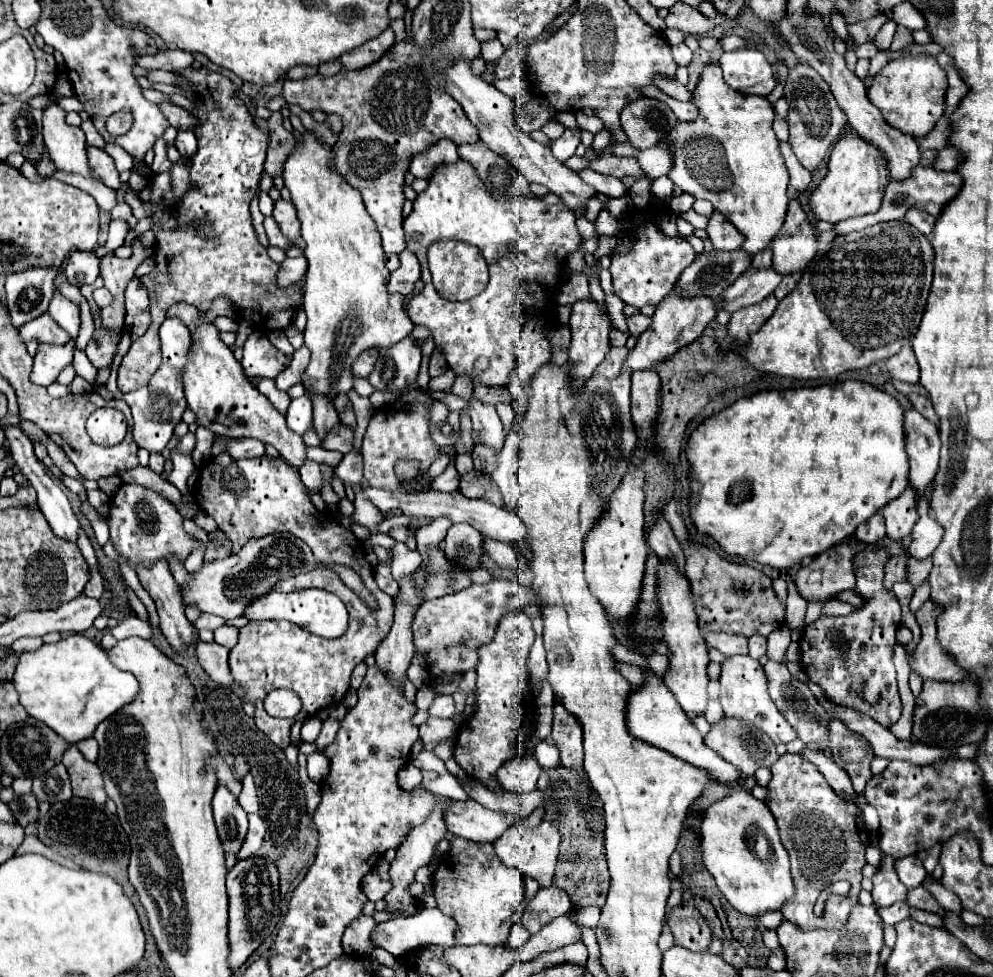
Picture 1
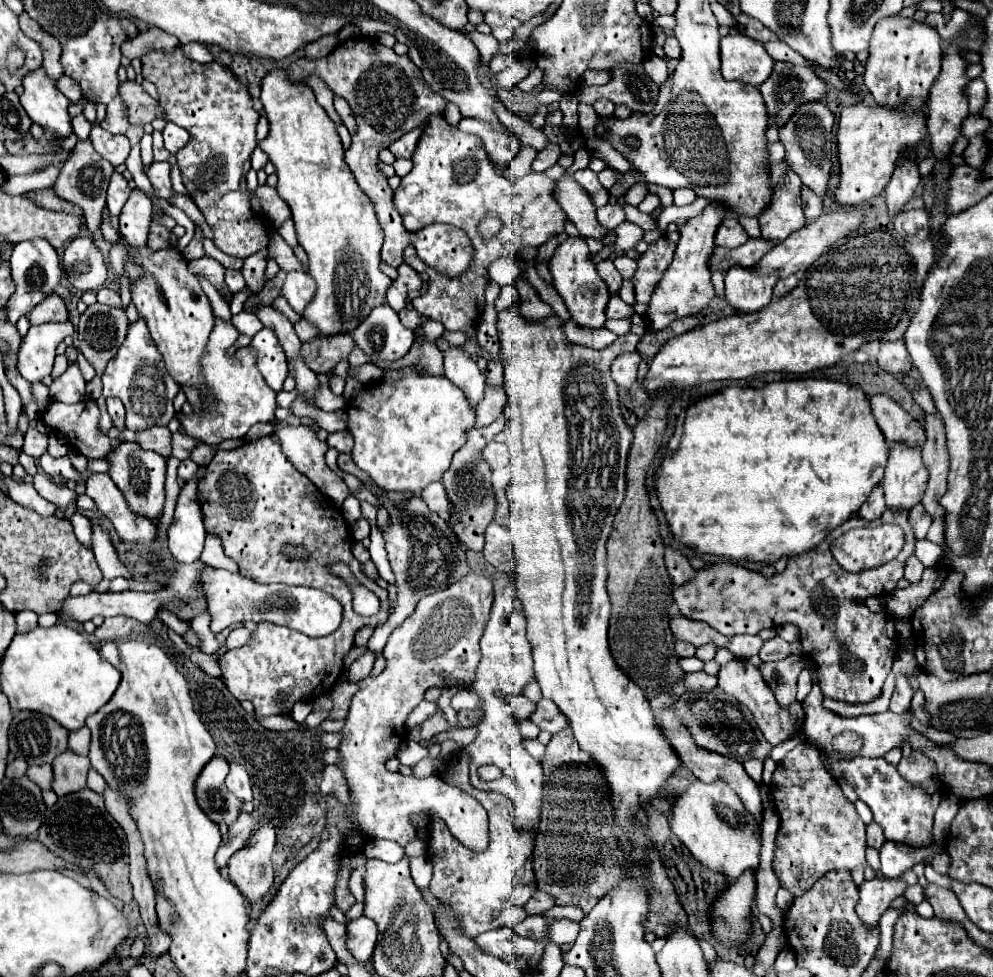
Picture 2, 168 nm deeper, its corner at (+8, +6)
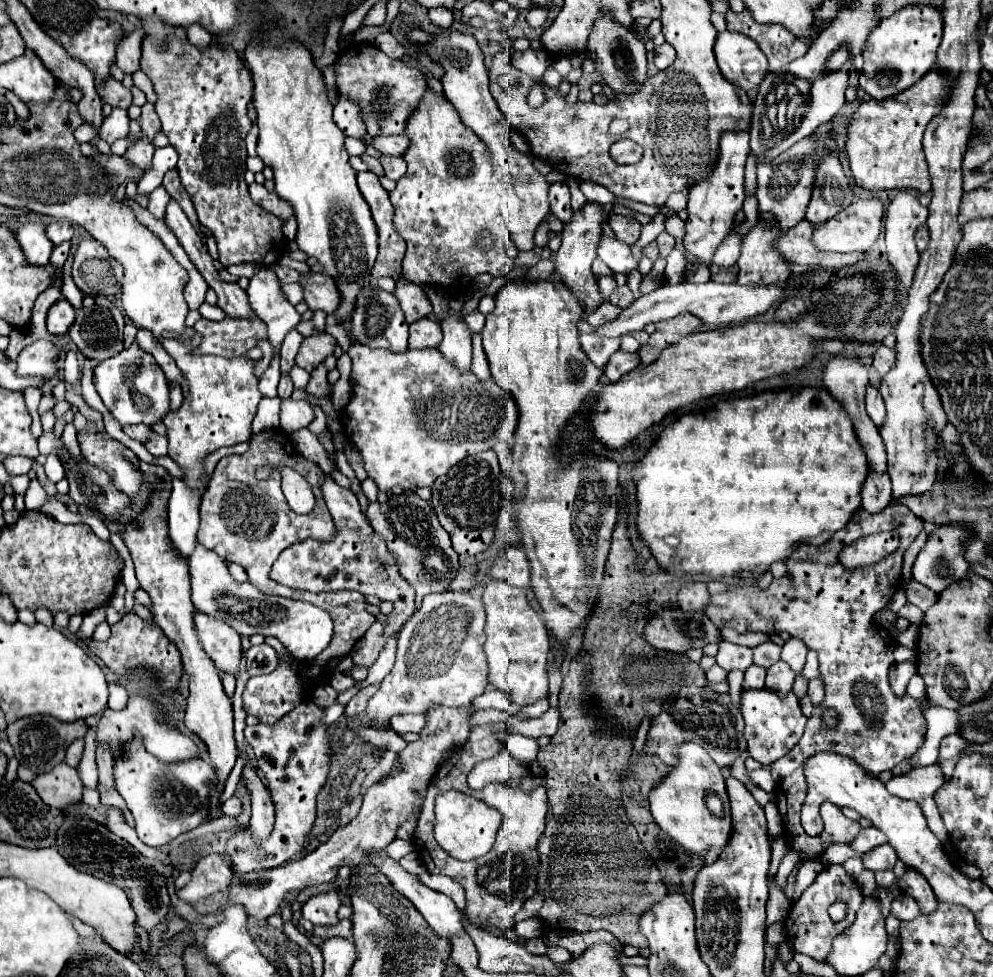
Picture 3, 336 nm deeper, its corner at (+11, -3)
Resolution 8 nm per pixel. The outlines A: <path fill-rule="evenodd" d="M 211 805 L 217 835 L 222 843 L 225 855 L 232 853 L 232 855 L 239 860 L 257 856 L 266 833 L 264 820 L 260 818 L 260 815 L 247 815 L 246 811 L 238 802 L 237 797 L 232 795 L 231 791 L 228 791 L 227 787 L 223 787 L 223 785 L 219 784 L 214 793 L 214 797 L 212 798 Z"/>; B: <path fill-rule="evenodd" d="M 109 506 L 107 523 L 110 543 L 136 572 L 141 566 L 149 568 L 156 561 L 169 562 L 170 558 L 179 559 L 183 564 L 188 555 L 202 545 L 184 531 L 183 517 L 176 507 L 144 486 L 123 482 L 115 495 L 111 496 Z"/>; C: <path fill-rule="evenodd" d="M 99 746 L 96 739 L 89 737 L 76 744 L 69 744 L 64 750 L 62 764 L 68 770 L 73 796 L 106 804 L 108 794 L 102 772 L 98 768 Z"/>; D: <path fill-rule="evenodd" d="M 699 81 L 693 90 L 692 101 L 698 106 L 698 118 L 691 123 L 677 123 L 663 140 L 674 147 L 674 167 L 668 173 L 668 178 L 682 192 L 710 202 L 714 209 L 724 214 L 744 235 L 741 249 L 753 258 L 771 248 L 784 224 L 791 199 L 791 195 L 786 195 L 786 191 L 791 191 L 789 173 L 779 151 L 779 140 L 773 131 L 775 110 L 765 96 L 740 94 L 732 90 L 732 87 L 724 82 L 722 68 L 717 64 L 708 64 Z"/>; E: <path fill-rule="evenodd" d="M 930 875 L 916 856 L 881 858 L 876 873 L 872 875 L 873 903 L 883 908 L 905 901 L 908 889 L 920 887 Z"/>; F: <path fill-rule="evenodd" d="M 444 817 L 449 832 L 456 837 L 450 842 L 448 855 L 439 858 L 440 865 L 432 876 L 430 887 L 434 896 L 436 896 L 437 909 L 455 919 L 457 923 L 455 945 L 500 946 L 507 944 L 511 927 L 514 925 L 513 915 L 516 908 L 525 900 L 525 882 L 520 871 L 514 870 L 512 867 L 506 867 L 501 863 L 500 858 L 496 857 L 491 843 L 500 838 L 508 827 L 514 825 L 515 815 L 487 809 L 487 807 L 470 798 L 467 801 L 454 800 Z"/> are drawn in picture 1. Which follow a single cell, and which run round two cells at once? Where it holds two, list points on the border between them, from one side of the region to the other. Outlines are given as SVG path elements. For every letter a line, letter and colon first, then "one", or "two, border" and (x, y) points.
A: two, border (247, 815), (247, 830), (237, 853), (238, 857)
B: one
C: two, border (75, 744), (79, 752), (86, 759), (94, 762)
D: one
E: two, border (895, 858), (895, 873), (907, 889)
F: two, border (456, 836), (473, 841), (490, 844)

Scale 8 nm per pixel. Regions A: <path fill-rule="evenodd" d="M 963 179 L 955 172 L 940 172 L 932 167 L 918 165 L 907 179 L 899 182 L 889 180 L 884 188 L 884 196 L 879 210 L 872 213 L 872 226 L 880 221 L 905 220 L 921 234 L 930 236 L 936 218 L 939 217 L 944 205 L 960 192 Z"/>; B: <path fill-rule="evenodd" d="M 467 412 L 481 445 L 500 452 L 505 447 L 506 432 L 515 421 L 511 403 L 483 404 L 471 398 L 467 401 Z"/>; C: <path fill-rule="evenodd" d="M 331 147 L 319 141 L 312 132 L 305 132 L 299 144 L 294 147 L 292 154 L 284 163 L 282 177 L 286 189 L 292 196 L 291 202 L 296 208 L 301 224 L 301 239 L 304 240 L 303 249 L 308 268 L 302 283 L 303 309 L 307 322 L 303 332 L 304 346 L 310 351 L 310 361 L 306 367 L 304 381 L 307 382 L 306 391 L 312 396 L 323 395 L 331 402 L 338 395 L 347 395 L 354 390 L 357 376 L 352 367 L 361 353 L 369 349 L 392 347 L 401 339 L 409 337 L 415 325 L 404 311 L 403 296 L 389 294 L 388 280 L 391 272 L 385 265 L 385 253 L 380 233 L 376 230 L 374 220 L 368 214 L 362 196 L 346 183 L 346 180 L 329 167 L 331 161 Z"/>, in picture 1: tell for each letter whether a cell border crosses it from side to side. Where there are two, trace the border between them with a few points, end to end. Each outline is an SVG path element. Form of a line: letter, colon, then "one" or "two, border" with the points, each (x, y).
A: two, border (936, 217), (924, 208), (911, 207), (905, 213), (905, 219)
B: two, border (495, 404), (495, 411), (505, 432)
C: one

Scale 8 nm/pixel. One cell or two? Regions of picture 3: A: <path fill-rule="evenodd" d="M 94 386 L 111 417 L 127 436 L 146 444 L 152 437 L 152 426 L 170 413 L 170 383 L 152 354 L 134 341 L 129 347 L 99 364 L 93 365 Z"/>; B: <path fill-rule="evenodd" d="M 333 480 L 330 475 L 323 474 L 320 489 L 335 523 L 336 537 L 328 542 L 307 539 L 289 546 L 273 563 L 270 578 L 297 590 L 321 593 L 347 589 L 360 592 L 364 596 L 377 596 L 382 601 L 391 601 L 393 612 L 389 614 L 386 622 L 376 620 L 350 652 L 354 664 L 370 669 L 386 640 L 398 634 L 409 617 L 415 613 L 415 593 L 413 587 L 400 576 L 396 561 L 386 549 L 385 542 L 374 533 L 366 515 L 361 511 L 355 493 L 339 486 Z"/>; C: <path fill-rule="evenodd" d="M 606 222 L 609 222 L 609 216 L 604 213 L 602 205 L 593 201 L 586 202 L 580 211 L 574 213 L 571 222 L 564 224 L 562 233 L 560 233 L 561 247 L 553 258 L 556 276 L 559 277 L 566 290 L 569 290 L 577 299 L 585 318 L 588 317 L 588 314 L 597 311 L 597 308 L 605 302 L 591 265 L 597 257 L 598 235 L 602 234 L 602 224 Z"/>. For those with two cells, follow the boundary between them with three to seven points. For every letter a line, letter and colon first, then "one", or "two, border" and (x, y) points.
A: two, border (122, 427), (140, 422), (150, 427)
B: one
C: one

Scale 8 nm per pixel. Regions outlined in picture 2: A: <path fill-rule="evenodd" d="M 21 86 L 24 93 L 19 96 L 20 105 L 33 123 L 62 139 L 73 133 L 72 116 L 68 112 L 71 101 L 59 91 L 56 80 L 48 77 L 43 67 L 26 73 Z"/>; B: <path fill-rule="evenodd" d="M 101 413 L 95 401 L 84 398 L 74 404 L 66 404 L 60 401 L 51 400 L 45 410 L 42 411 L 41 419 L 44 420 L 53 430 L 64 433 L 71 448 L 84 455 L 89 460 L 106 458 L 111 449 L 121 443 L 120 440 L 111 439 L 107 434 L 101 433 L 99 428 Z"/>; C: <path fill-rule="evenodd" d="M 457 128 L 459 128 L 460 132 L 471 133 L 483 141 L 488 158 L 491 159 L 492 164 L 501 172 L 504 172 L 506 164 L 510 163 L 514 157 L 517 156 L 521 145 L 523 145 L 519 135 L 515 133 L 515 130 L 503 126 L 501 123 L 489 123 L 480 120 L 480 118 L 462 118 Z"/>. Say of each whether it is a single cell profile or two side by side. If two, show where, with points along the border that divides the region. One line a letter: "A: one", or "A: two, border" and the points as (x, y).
A: one
B: one
C: one

